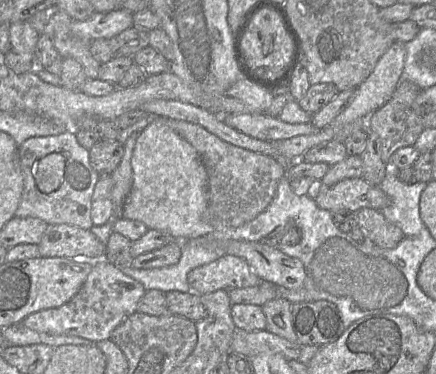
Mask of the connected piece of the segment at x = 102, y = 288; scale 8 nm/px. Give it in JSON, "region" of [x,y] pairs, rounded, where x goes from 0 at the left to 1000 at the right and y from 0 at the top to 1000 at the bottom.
{"region":[[[241,693],[216,698],[211,719],[179,783],[149,813],[76,837],[48,866],[83,888],[115,896],[177,898],[229,914],[252,906],[259,882],[314,834],[314,813],[335,781],[330,765]]]}

